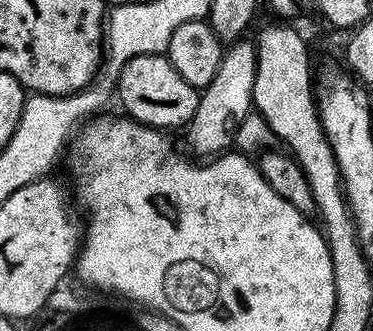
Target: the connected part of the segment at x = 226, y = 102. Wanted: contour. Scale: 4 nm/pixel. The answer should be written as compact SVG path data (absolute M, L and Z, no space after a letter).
M246 42L231 43L225 48L216 77L212 77L207 87L201 88L196 113L188 124L190 147L195 156L217 157L229 152L235 146L239 125L252 114L258 52L253 42Z

